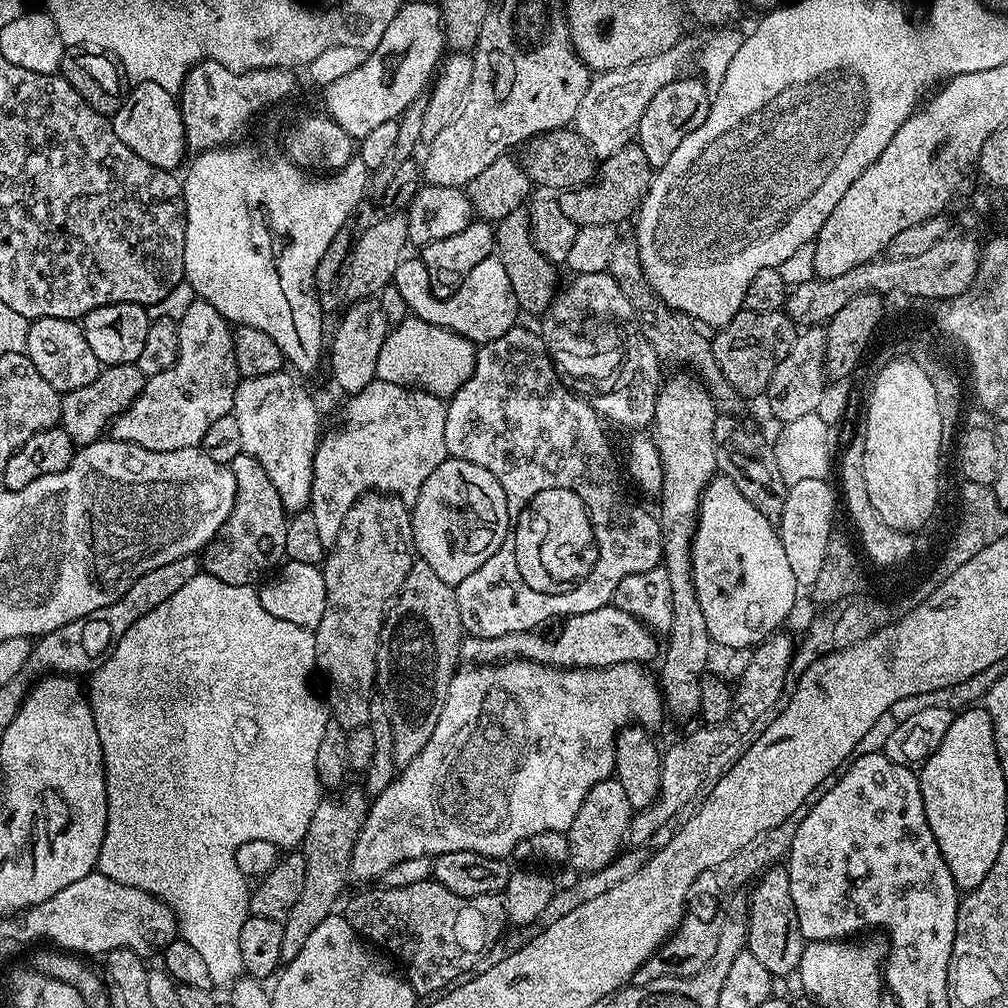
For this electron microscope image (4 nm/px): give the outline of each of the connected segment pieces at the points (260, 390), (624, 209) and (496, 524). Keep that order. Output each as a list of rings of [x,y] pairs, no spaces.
[[[281,370],[241,379],[234,394],[231,415],[238,418],[238,426],[242,429],[243,452],[262,462],[262,470],[270,474],[270,482],[274,482],[274,490],[278,490],[285,512],[295,514],[305,511],[312,498],[312,471],[322,431],[311,394],[299,384],[301,381],[295,375],[287,376],[286,372]]]
[[[639,143],[628,144],[616,154],[602,160],[591,184],[559,193],[562,214],[566,214],[566,218],[570,218],[577,226],[586,224],[620,226],[623,220],[631,221],[639,213],[640,204],[652,185],[653,175],[654,170],[646,160],[646,154],[642,154]]]
[[[444,460],[426,482],[422,482],[422,490],[411,505],[412,543],[419,559],[442,578],[442,582],[458,585],[462,578],[470,578],[474,570],[478,570],[492,555],[503,548],[504,540],[508,537],[508,503],[504,488],[482,466],[474,466],[474,462],[465,460]]]

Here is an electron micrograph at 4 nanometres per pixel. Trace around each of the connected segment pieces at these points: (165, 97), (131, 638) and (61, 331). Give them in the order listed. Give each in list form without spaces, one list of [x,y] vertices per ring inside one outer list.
[[[154,82],[135,85],[125,95],[122,106],[111,117],[111,121],[118,138],[122,138],[122,142],[126,142],[126,146],[130,146],[138,158],[150,162],[155,168],[176,170],[180,163],[185,163],[184,152],[189,151],[189,146],[184,129],[184,115],[180,112],[177,97],[162,90],[162,86]]]
[[[198,574],[198,575],[196,575],[196,576],[195,576],[195,577],[194,577],[194,578],[190,578],[190,582],[186,582],[186,586],[182,586],[182,587],[180,587],[180,588],[179,588],[179,590],[177,590],[177,592],[175,592],[175,594],[174,594],[174,595],[173,595],[173,596],[172,596],[172,597],[171,597],[171,598],[166,598],[166,602],[162,602],[162,606],[154,606],[154,610],[150,610],[150,611],[149,611],[149,612],[148,612],[148,613],[147,613],[147,614],[146,614],[146,615],[144,615],[144,616],[143,616],[143,617],[142,617],[142,618],[138,618],[138,622],[134,622],[134,626],[130,626],[130,630],[126,630],[126,634],[122,634],[122,638],[121,638],[121,639],[120,639],[120,641],[119,641],[119,642],[118,642],[118,646],[114,646],[114,650],[113,650],[113,651],[112,651],[112,652],[111,652],[111,654],[110,654],[110,655],[108,655],[108,656],[107,656],[107,657],[106,657],[106,658],[105,658],[105,659],[104,659],[104,661],[103,661],[103,662],[102,662],[102,666],[98,666],[98,667],[97,667],[97,668],[95,668],[95,669],[94,669],[94,670],[93,670],[93,671],[92,671],[92,672],[91,672],[91,674],[90,674],[90,679],[89,679],[89,680],[92,680],[92,681],[90,681],[90,682],[89,682],[89,684],[86,684],[86,695],[87,695],[87,698],[88,698],[88,704],[89,704],[89,705],[90,705],[90,707],[92,707],[92,713],[93,713],[93,714],[94,714],[94,726],[98,726],[98,742],[102,742],[102,758],[103,758],[103,759],[104,759],[104,777],[105,777],[105,778],[106,778],[106,806],[107,806],[107,807],[108,807],[108,813],[107,813],[107,814],[106,814],[106,834],[105,834],[105,835],[104,835],[104,837],[103,837],[103,838],[102,838],[102,850],[101,850],[101,851],[100,851],[100,853],[99,853],[99,854],[98,854],[98,862],[97,862],[97,863],[96,863],[96,868],[97,868],[97,869],[98,869],[98,870],[99,870],[99,871],[100,871],[100,873],[101,873],[101,874],[103,874],[103,875],[104,875],[104,876],[105,876],[105,877],[106,877],[106,878],[110,878],[110,879],[111,879],[111,880],[112,880],[112,881],[113,881],[113,882],[115,882],[115,884],[121,884],[121,885],[122,885],[122,886],[134,886],[134,887],[135,887],[135,888],[137,888],[137,889],[138,889],[138,890],[146,890],[146,891],[147,891],[147,892],[149,892],[149,894],[151,894],[151,895],[152,895],[152,896],[156,896],[156,897],[158,897],[158,898],[159,898],[159,900],[160,900],[160,901],[162,901],[162,902],[163,902],[163,903],[164,903],[164,904],[165,904],[165,906],[166,906],[166,907],[168,907],[168,908],[169,908],[169,909],[170,909],[170,911],[171,911],[171,912],[173,912],[173,914],[174,914],[174,915],[175,915],[175,916],[176,916],[176,927],[177,927],[177,929],[178,929],[178,936],[179,936],[179,939],[182,939],[182,940],[185,940],[185,941],[186,941],[186,942],[190,942],[190,946],[194,946],[194,950],[198,950],[198,955],[200,955],[200,957],[201,957],[201,958],[202,958],[202,959],[203,959],[203,961],[205,961],[205,962],[206,962],[206,967],[207,967],[207,969],[209,969],[209,970],[210,970],[210,978],[211,978],[211,979],[212,979],[212,983],[213,983],[213,985],[215,985],[215,987],[216,987],[216,988],[217,988],[217,989],[218,989],[218,988],[219,988],[219,987],[220,987],[220,988],[224,988],[224,987],[225,987],[225,988],[224,988],[224,989],[227,989],[227,988],[228,988],[228,987],[229,987],[229,986],[231,986],[231,985],[233,985],[233,984],[235,984],[235,983],[236,983],[236,981],[237,981],[237,980],[239,980],[239,979],[240,979],[240,977],[241,977],[241,976],[243,976],[243,975],[245,975],[245,971],[244,971],[244,967],[243,967],[243,966],[242,966],[242,950],[241,950],[241,949],[240,949],[240,935],[241,935],[241,934],[242,934],[242,926],[243,926],[243,925],[244,925],[244,924],[245,924],[245,923],[246,923],[246,922],[247,922],[247,920],[248,920],[248,918],[249,918],[249,915],[250,915],[250,913],[249,913],[249,911],[248,911],[248,897],[249,897],[249,895],[250,895],[250,880],[249,880],[249,877],[246,877],[246,876],[244,876],[244,875],[243,875],[243,874],[242,874],[242,870],[241,870],[241,869],[240,869],[240,867],[239,867],[239,866],[238,866],[238,862],[237,862],[237,861],[236,861],[236,851],[237,851],[237,850],[239,850],[239,848],[240,848],[240,847],[241,847],[241,846],[242,846],[242,842],[254,842],[254,841],[255,841],[255,840],[261,840],[261,841],[262,841],[262,842],[270,842],[270,843],[271,843],[271,844],[275,844],[275,845],[276,845],[276,847],[277,847],[277,849],[280,849],[280,850],[292,850],[292,849],[295,849],[295,848],[296,848],[296,847],[297,847],[297,846],[300,846],[300,845],[303,845],[303,842],[304,842],[304,835],[305,835],[305,834],[306,834],[306,830],[310,830],[310,818],[314,818],[314,810],[318,810],[318,806],[319,806],[319,805],[320,805],[320,802],[321,802],[321,799],[322,799],[322,785],[321,785],[321,783],[320,783],[320,775],[319,775],[319,774],[318,774],[318,770],[317,770],[317,769],[316,769],[316,763],[317,763],[317,762],[318,762],[318,746],[319,746],[319,744],[320,744],[320,743],[322,743],[322,738],[323,738],[323,737],[324,737],[324,735],[325,735],[325,734],[326,734],[326,726],[327,726],[327,725],[328,725],[328,724],[329,724],[329,723],[330,723],[330,713],[329,713],[329,711],[328,711],[328,709],[327,709],[327,707],[326,707],[326,704],[325,704],[325,701],[324,701],[324,700],[323,700],[323,699],[321,699],[321,697],[320,697],[320,696],[319,696],[319,695],[318,695],[318,692],[317,692],[317,696],[318,696],[318,697],[316,697],[316,692],[315,692],[315,690],[314,690],[314,689],[312,689],[312,680],[311,680],[311,676],[312,676],[312,672],[313,672],[313,676],[314,676],[314,669],[315,669],[315,668],[316,668],[316,634],[315,634],[315,631],[313,631],[313,629],[310,629],[310,628],[303,628],[303,627],[302,627],[302,626],[298,626],[298,625],[295,625],[295,624],[294,624],[294,623],[292,623],[292,622],[288,622],[288,621],[283,621],[283,620],[282,620],[282,618],[276,618],[276,617],[274,617],[274,615],[273,615],[273,614],[270,614],[270,613],[269,613],[269,611],[267,611],[267,610],[266,610],[266,609],[265,609],[265,607],[264,607],[264,606],[262,606],[262,602],[260,602],[260,601],[259,601],[259,591],[257,591],[257,589],[256,589],[256,588],[255,588],[255,587],[252,587],[252,586],[249,586],[249,585],[246,585],[246,584],[231,584],[231,583],[230,583],[230,582],[222,582],[222,581],[221,581],[221,580],[219,580],[219,579],[218,579],[218,578],[214,578],[214,577],[213,577],[213,576],[210,576],[210,575],[207,575],[207,574]]]
[[[38,318],[31,321],[25,350],[30,362],[34,362],[38,374],[42,374],[42,378],[46,378],[46,382],[50,382],[50,386],[54,386],[61,394],[78,390],[78,386],[90,386],[90,382],[98,378],[102,367],[100,360],[94,358],[94,350],[90,350],[89,344],[86,343],[83,327],[77,321],[66,318]]]

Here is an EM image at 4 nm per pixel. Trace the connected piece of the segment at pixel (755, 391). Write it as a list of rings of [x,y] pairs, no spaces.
[[[741,310],[729,324],[711,337],[714,362],[737,397],[763,397],[767,393],[770,378],[774,378],[774,370],[778,370],[778,362],[790,354],[790,346],[794,346],[797,335],[797,325],[792,323],[787,311]]]

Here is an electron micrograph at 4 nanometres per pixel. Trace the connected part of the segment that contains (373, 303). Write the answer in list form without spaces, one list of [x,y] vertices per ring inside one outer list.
[[[376,298],[349,303],[343,309],[340,318],[336,333],[333,336],[331,333],[330,336],[332,380],[344,391],[344,394],[361,392],[372,380],[377,379],[376,367],[380,364],[380,355],[383,352],[385,355],[386,345],[390,340],[390,325],[379,299]]]

